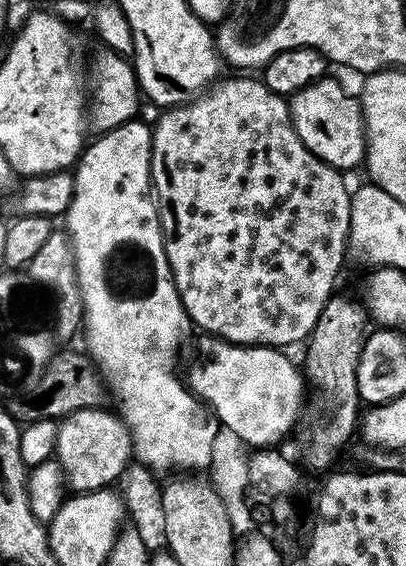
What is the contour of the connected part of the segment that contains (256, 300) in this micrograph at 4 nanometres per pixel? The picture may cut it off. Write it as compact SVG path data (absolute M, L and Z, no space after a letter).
M238 74L235 80L219 79L217 82L210 85L201 94L195 95L191 104L182 104L179 108L170 108L158 120L158 125L155 123L152 128L150 138L150 178L152 181L153 191L156 193L157 203L160 205L160 219L162 221L162 231L166 242L166 257L170 263L170 273L174 275L174 283L181 289L182 305L186 307L186 313L190 316L191 321L195 325L198 324L214 338L221 338L232 344L241 344L243 346L286 346L282 344L294 344L297 340L305 341L310 333L314 331L316 322L320 318L320 314L324 310L324 306L330 301L332 293L335 291L334 279L338 276L338 271L342 268L342 256L348 252L348 237L350 234L350 197L351 193L346 192L346 184L342 181L343 173L326 164L320 157L314 156L304 146L304 142L296 134L294 122L290 119L290 105L287 97L280 92L274 92L261 79L249 80L249 75Z

